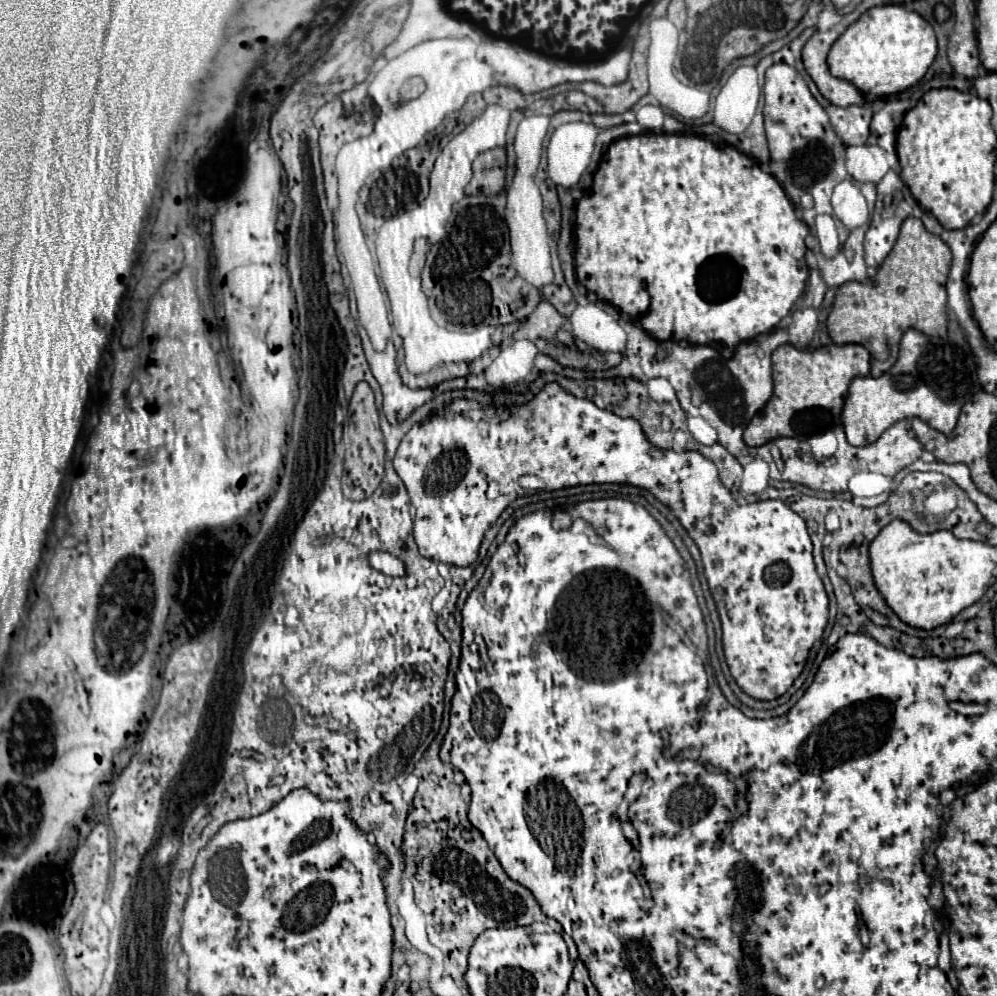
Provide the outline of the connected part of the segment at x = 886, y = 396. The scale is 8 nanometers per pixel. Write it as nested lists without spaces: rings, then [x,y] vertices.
[[[907,330],[901,338],[899,344],[899,360],[895,362],[895,366],[891,370],[887,370],[883,376],[879,378],[853,378],[851,386],[849,386],[849,394],[843,406],[843,428],[847,434],[847,442],[851,446],[867,446],[873,444],[889,426],[893,426],[899,420],[905,418],[919,418],[923,422],[927,422],[931,428],[949,434],[959,418],[959,412],[963,408],[963,404],[981,390],[981,384],[977,384],[977,362],[973,358],[973,354],[969,352],[969,348],[961,348],[957,344],[951,344],[945,338],[931,338],[925,336],[919,330]]]

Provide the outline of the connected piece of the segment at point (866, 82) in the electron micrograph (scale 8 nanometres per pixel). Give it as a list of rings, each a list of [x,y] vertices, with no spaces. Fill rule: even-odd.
[[[885,4],[867,10],[833,44],[827,64],[829,72],[849,80],[861,92],[891,96],[917,84],[937,54],[937,38],[931,24],[917,12],[899,4]]]

